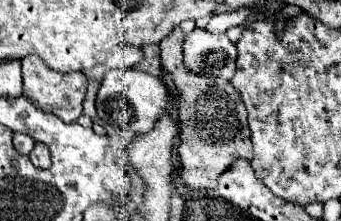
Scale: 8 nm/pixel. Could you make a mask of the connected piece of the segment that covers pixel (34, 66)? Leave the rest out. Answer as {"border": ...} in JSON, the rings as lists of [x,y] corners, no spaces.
{"border":[[[27,55],[23,59],[23,97],[27,97],[39,109],[57,115],[65,123],[77,121],[77,117],[83,113],[81,103],[83,103],[85,93],[87,93],[85,73],[81,73],[81,71],[75,71],[75,73],[55,71],[51,67],[47,67],[47,63],[37,55]]]}

